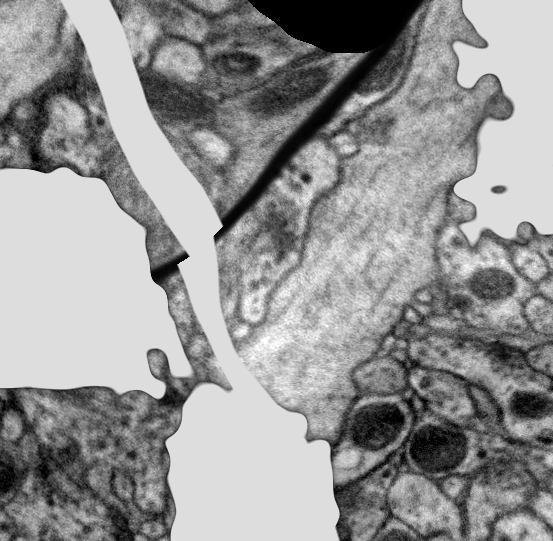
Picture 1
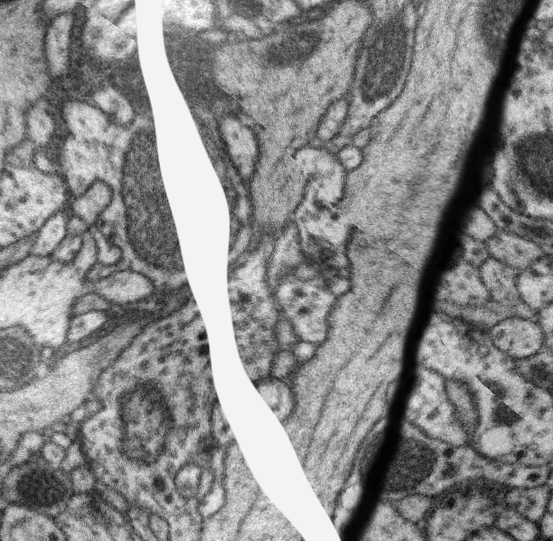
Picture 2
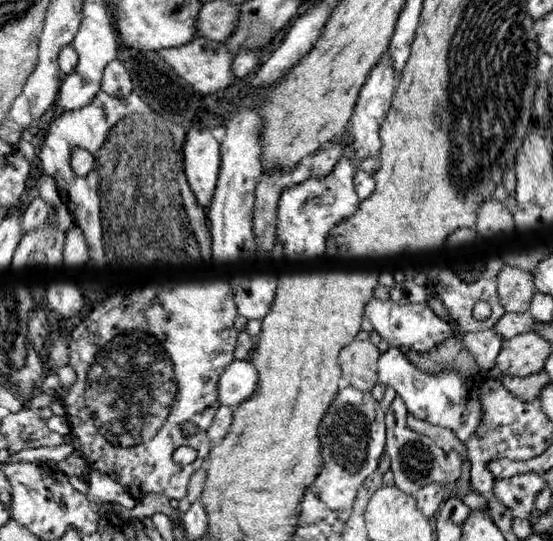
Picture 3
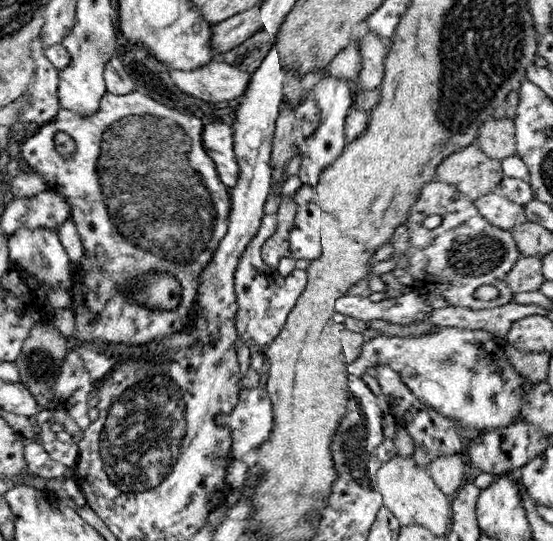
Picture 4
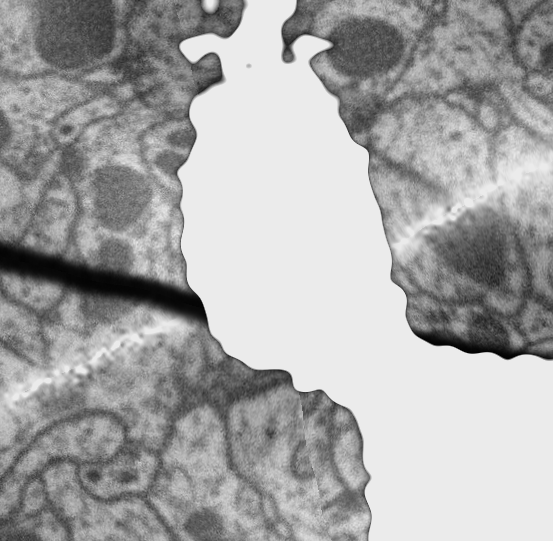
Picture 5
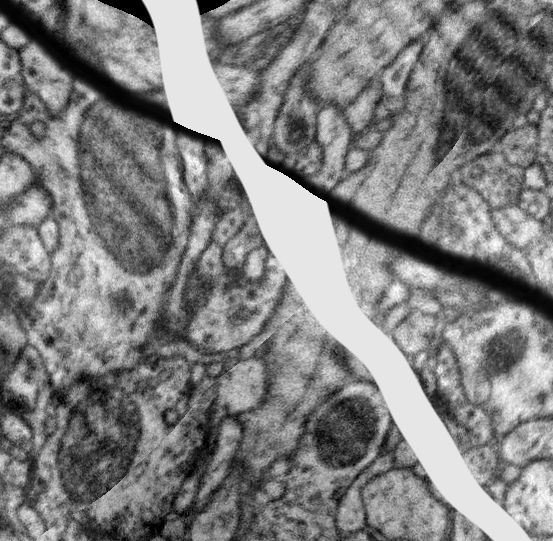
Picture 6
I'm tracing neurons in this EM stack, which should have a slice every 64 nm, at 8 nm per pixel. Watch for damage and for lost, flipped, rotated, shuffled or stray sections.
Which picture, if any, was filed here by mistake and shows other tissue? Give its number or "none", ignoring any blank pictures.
5

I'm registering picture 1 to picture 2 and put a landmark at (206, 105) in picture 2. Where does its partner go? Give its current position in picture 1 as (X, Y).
(183, 120)

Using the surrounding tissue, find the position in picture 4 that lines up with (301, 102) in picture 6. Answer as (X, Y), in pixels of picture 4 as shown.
(287, 61)

